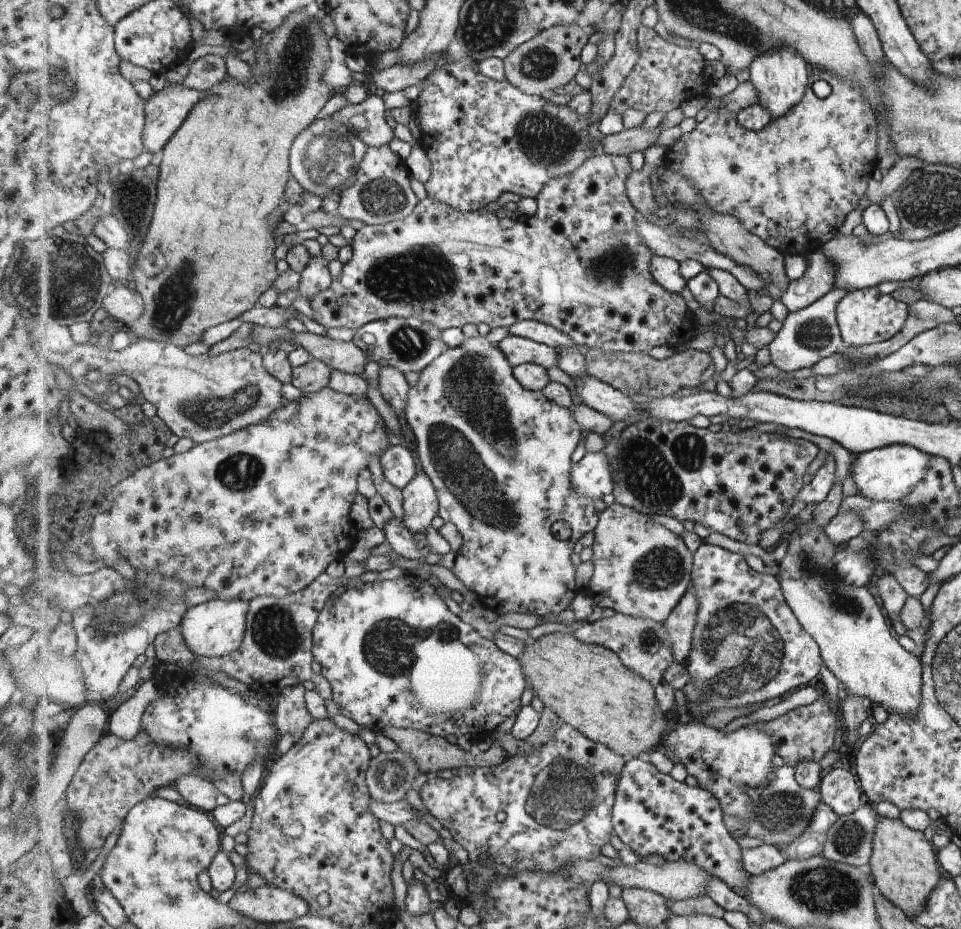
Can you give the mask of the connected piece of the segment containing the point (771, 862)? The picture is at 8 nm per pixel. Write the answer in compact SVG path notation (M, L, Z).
M765 844L757 848L746 849L743 855L744 865L751 876L765 874L771 869L781 867L788 860L775 844Z

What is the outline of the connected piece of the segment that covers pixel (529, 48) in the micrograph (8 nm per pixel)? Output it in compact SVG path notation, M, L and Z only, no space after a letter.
M557 25L541 31L534 39L522 44L504 61L507 80L528 95L546 96L551 91L566 87L581 70L581 52L589 44L596 26Z

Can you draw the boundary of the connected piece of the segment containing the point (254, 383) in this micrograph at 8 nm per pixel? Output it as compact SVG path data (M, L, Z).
M138 340L122 351L109 351L103 356L101 348L103 380L111 380L117 374L125 374L134 379L141 390L142 400L147 400L157 408L157 414L169 425L173 434L189 437L195 444L206 443L232 432L253 427L270 418L285 406L282 380L273 376L264 364L264 356L247 348L224 352L220 355L191 355L183 347L171 343L152 340Z

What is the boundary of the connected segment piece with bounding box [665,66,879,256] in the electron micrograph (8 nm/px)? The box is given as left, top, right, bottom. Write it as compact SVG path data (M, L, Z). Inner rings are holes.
M813 67L810 71L810 86L806 90L806 95L796 107L791 108L786 115L780 116L772 120L763 130L752 131L745 128L739 121L738 115L732 113L727 107L721 106L717 109L712 109L707 116L698 122L696 127L690 133L683 133L674 143L673 146L666 148L665 164L675 173L689 178L689 180L699 189L702 197L706 201L706 205L715 213L725 213L726 215L736 216L742 221L743 226L752 233L755 233L759 238L766 241L772 247L780 250L784 255L797 254L807 255L815 250L822 250L824 244L830 243L843 228L843 222L847 220L847 216L857 208L857 202L867 194L869 181L873 176L873 170L877 167L878 160L878 119L875 110L868 99L866 90L859 83L846 81L839 73L828 71L827 69ZM815 80L826 80L831 86L832 91L828 97L817 98L813 92L813 84Z

